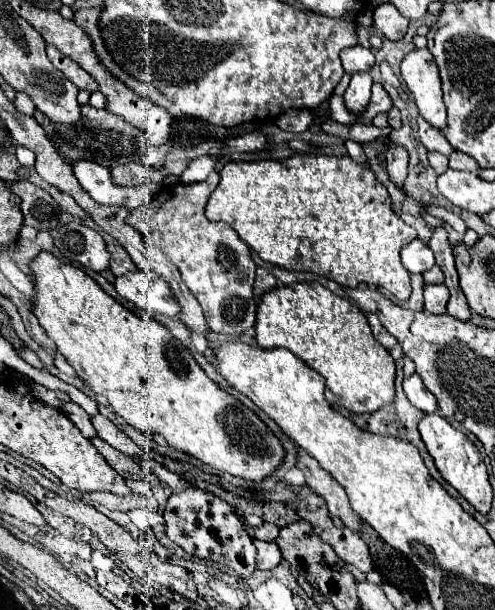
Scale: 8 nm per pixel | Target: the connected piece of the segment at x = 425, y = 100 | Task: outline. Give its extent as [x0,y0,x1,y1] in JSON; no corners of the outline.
[402,50,446,130]

